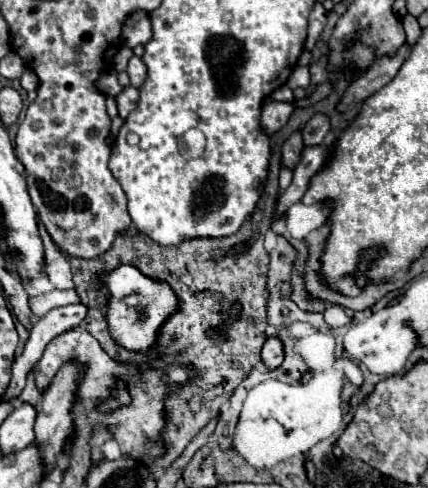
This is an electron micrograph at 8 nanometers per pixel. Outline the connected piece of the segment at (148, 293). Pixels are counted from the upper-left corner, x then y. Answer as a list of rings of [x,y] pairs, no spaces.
[[[119,265],[107,277],[101,277],[101,281],[107,283],[111,291],[111,299],[107,303],[111,337],[125,349],[145,351],[147,347],[151,347],[161,323],[177,309],[177,297],[171,287],[167,283],[145,277],[137,267],[131,265]]]

